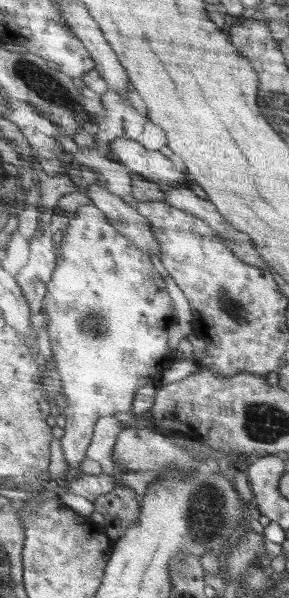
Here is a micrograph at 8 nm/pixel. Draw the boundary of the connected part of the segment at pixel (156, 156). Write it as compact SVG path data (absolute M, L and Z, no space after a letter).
M118 138L110 142L108 157L161 187L178 188L188 185L184 171L159 151L149 150L138 141Z

